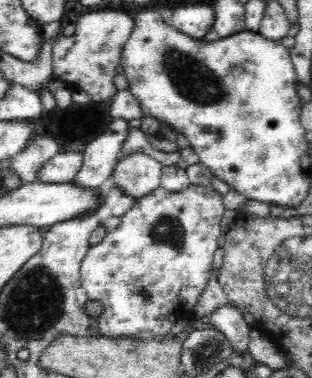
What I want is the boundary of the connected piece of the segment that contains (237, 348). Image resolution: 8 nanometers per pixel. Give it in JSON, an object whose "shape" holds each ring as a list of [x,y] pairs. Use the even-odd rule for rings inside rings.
{"shape":[[[225,305],[212,312],[208,319],[210,327],[223,334],[229,344],[231,353],[239,353],[242,357],[248,353],[248,343],[250,340],[249,331],[251,325],[247,324],[243,317],[233,305]]]}

